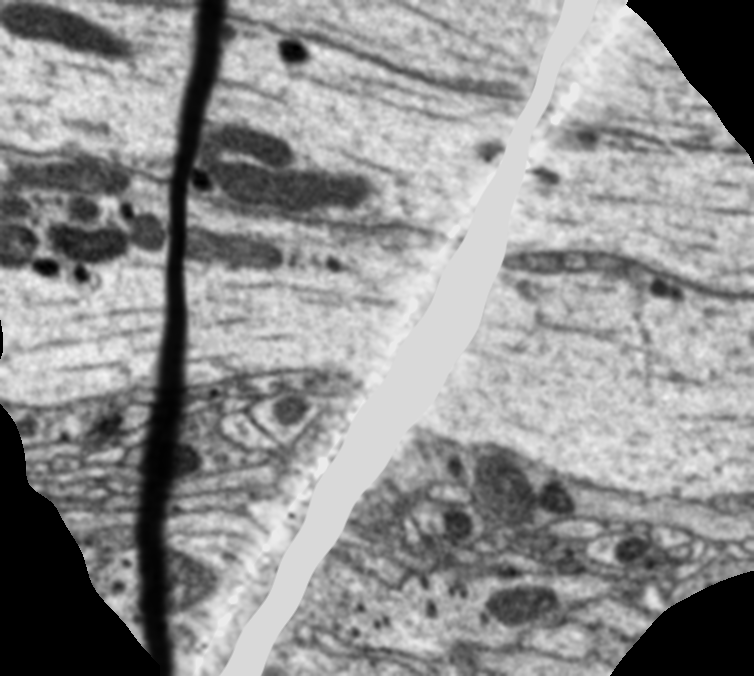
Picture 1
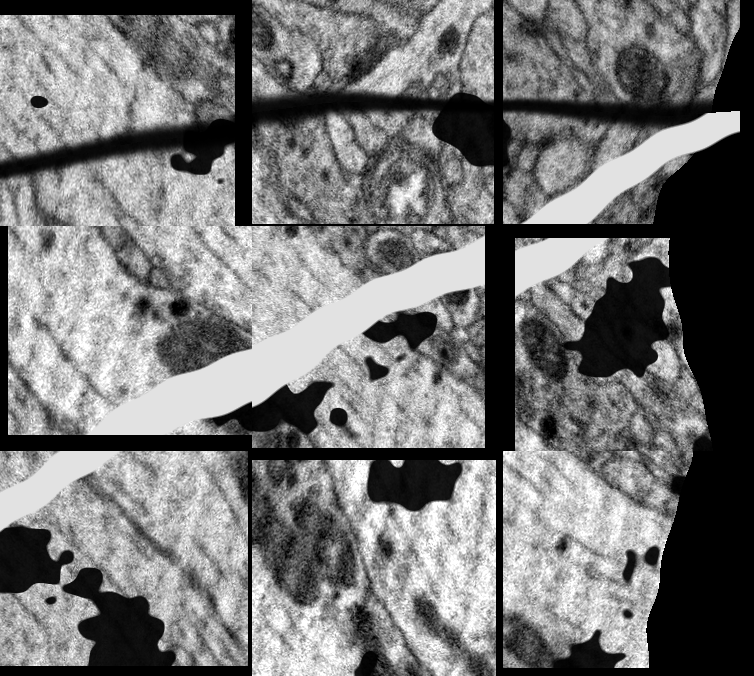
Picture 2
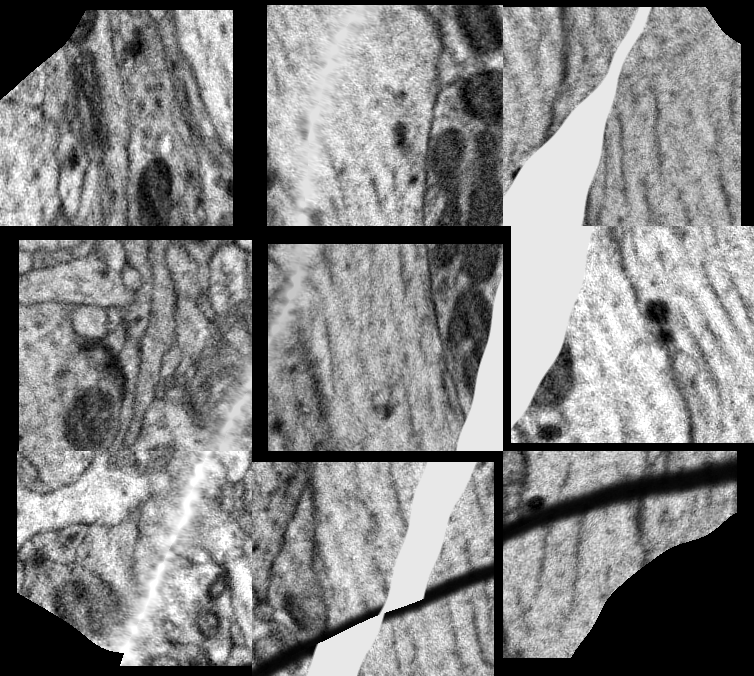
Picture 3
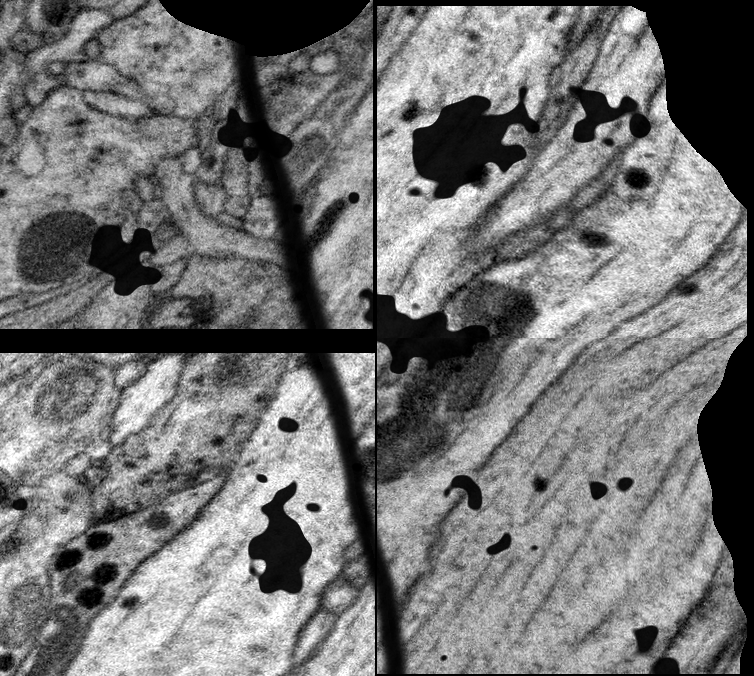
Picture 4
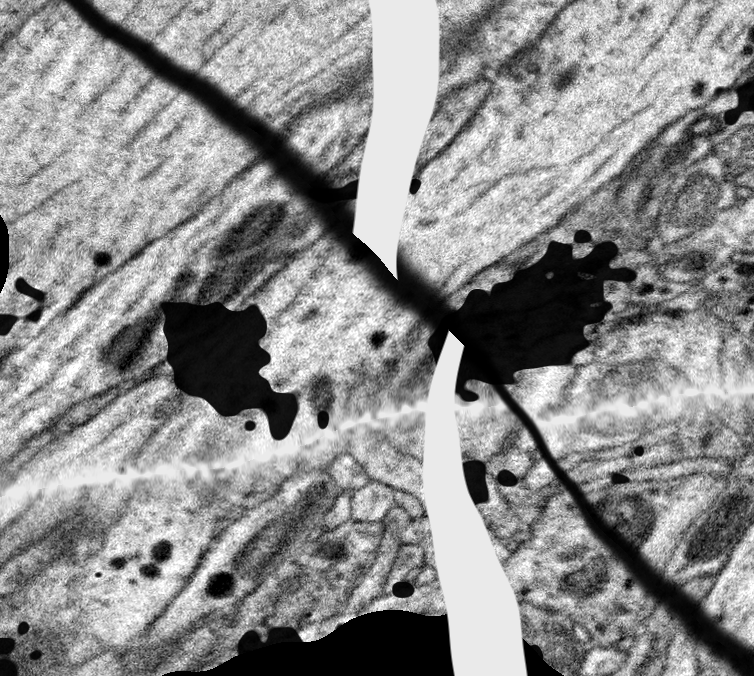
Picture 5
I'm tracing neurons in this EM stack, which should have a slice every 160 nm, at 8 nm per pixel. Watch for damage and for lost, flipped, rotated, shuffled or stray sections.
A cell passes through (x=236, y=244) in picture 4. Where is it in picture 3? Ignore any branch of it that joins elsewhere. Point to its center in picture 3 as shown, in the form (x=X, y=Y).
(x=88, y=282)

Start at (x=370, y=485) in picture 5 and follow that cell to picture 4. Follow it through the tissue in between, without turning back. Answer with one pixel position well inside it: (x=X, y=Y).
(x=265, y=215)

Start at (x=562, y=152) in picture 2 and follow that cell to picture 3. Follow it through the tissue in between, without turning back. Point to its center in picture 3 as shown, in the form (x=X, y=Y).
(x=90, y=321)

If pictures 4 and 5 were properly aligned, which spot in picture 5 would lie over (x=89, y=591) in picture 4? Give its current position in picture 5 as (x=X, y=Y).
(x=622, y=214)

